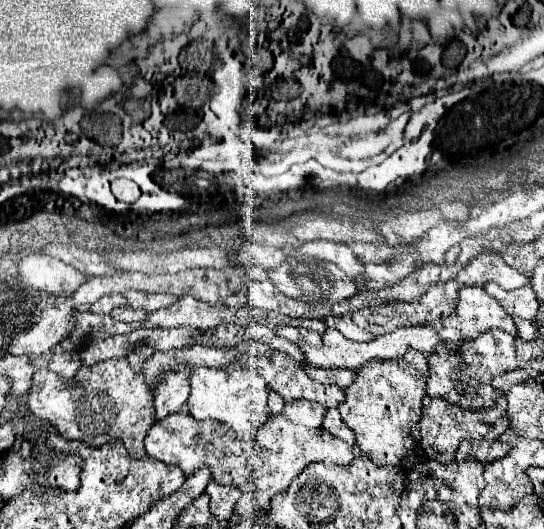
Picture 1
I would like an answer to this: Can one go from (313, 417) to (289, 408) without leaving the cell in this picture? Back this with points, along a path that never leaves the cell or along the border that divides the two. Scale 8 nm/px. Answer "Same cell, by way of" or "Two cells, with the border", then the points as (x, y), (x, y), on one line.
Same cell, by way of (301, 414)

